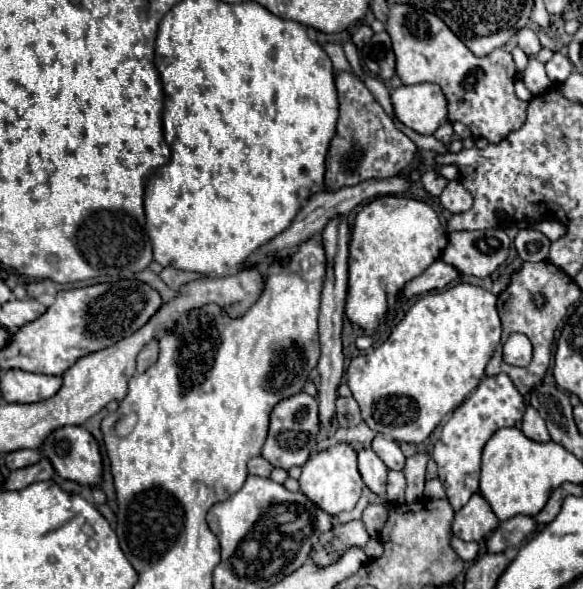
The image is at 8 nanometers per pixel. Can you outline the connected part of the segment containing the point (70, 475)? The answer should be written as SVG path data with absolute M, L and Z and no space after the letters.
M64 426L64 428L58 428L54 430L44 446L42 446L42 452L46 458L50 458L50 462L54 464L56 472L60 478L64 480L72 480L72 482L78 482L80 486L98 486L102 482L102 454L100 454L100 448L98 448L98 442L96 438L82 426Z

